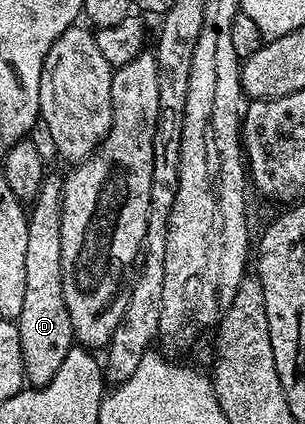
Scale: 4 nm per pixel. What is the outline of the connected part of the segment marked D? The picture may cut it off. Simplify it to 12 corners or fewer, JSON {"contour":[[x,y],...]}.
{"contour":[[61,177],[28,210],[26,382],[47,386],[76,345],[60,268]]}

